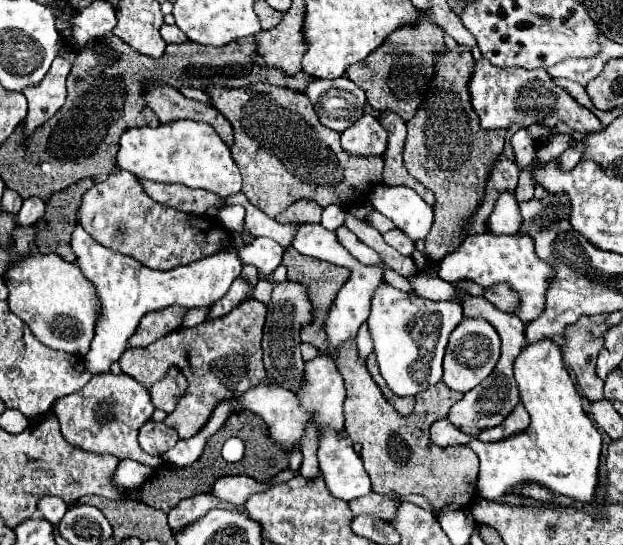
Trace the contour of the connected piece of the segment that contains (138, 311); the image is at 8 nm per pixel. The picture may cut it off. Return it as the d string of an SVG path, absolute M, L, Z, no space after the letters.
M76 224L76 228L72 230L70 244L72 250L76 250L76 264L80 266L82 274L94 284L100 304L96 332L86 354L86 368L92 374L108 372L110 364L122 356L122 352L128 348L128 338L136 332L138 322L146 312L162 310L172 304L178 304L182 308L210 308L230 290L232 282L242 272L236 250L222 250L216 256L208 256L194 264L178 266L166 272L150 270L134 258L104 248L80 224Z

